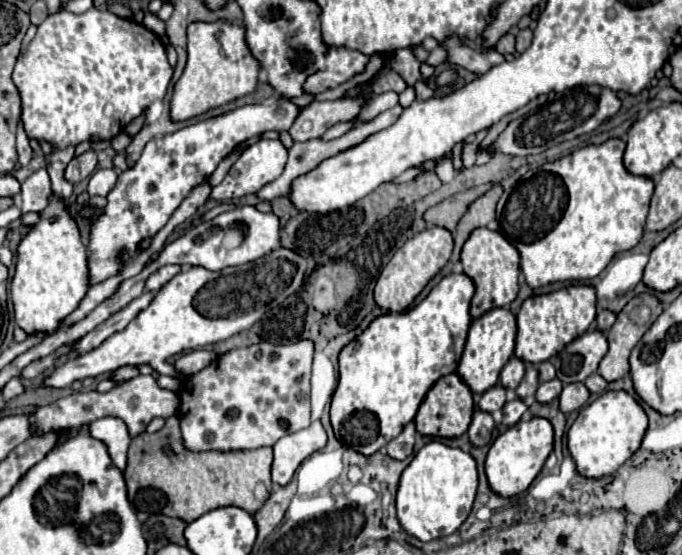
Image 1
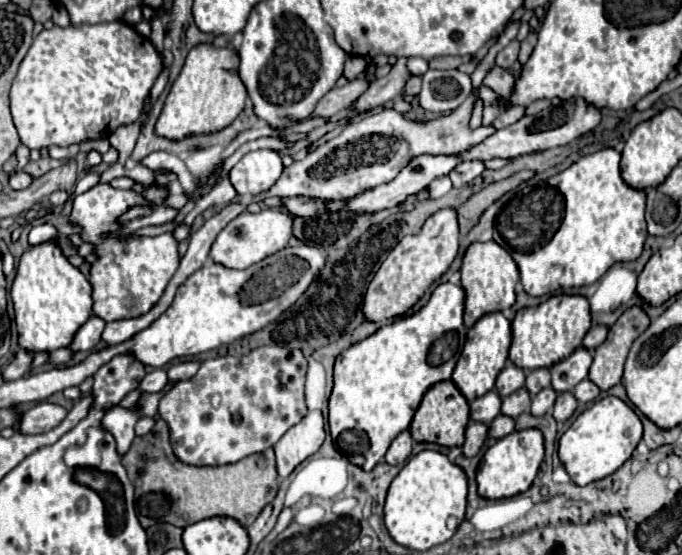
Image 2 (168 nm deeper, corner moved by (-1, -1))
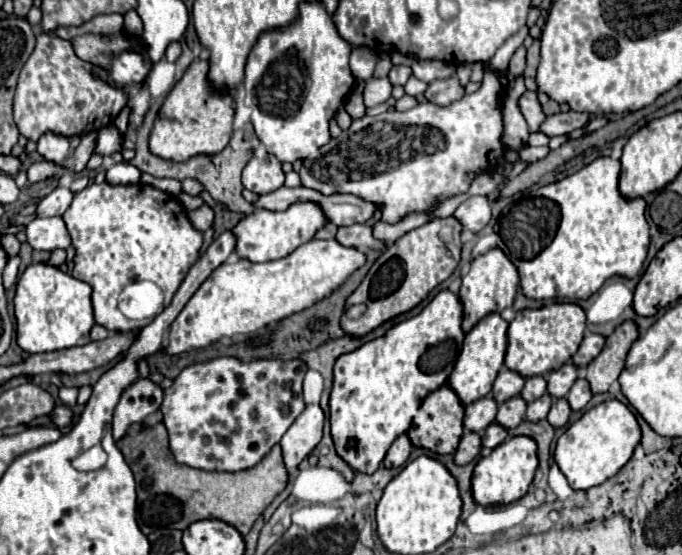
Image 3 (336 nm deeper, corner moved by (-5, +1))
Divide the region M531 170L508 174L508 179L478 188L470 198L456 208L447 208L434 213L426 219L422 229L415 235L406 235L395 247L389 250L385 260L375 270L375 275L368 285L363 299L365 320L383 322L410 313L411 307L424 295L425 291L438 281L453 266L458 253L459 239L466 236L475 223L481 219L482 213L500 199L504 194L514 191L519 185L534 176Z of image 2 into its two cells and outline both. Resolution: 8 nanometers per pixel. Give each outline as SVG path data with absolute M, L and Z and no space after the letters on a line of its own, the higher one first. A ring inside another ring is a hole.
M531 170L516 172L515 174L508 174L508 179L493 183L489 181L487 186L478 188L477 192L471 194L470 198L455 208L457 222L459 227L459 236L463 238L470 229L474 227L475 223L481 219L482 213L500 199L504 194L514 191L519 185L525 183L534 176L535 172Z
M447 208L426 219L415 235L406 235L389 250L385 260L375 270L363 299L365 320L383 322L410 313L411 307L425 291L453 266L458 253L459 227L455 208Z

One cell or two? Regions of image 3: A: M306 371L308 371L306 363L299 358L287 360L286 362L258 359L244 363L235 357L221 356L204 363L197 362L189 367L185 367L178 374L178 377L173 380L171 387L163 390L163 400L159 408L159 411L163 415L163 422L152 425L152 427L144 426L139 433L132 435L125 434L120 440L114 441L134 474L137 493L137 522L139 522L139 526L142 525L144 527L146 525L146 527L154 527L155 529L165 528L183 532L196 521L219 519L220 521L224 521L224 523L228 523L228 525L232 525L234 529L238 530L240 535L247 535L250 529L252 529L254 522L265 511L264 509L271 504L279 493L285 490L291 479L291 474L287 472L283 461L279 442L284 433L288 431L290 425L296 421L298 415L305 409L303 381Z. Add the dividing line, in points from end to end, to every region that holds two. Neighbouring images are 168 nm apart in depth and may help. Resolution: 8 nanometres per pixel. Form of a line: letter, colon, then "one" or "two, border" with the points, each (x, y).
A: two, border (163, 422), (168, 448), (174, 459), (204, 470), (249, 468), (278, 444)

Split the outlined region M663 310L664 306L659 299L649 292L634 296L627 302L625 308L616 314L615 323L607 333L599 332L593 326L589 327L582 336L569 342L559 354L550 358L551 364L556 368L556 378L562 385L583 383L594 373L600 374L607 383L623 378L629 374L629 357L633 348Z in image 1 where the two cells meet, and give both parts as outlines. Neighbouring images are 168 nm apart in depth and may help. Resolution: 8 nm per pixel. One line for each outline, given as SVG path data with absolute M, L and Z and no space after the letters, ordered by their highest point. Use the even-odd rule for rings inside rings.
M645 292L631 298L625 308L616 314L615 323L613 323L613 326L606 333L609 351L602 358L598 370L596 370L596 373L600 374L607 383L619 380L629 374L629 357L633 348L641 340L648 328L652 326L653 322L657 320L657 317L661 315L663 310L664 306L659 299L653 294Z
M589 327L587 332L584 332L579 338L569 342L564 346L563 350L550 358L551 364L556 368L556 378L567 385L571 383L584 382L591 374L596 373L602 358L609 351L609 345L606 338L606 333L599 332L595 327Z

